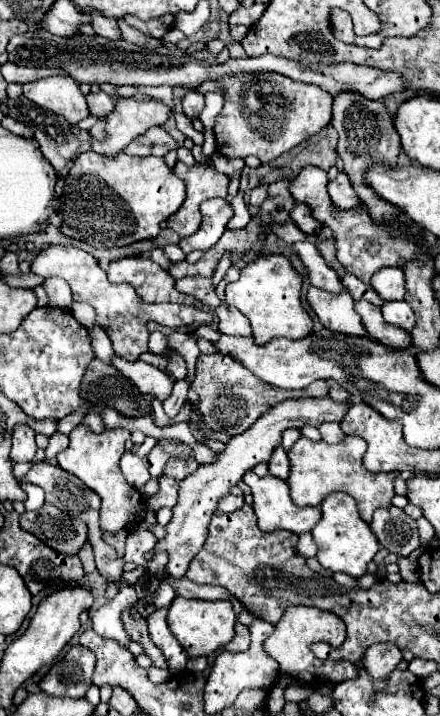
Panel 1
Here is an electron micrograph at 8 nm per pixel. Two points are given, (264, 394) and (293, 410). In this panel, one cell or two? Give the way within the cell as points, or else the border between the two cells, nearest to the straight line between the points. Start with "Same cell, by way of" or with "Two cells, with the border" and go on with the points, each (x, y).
Two cells, with the border (232, 436), (247, 431), (261, 415), (264, 415), (275, 405), (283, 401), (305, 397), (323, 398), (329, 396)

